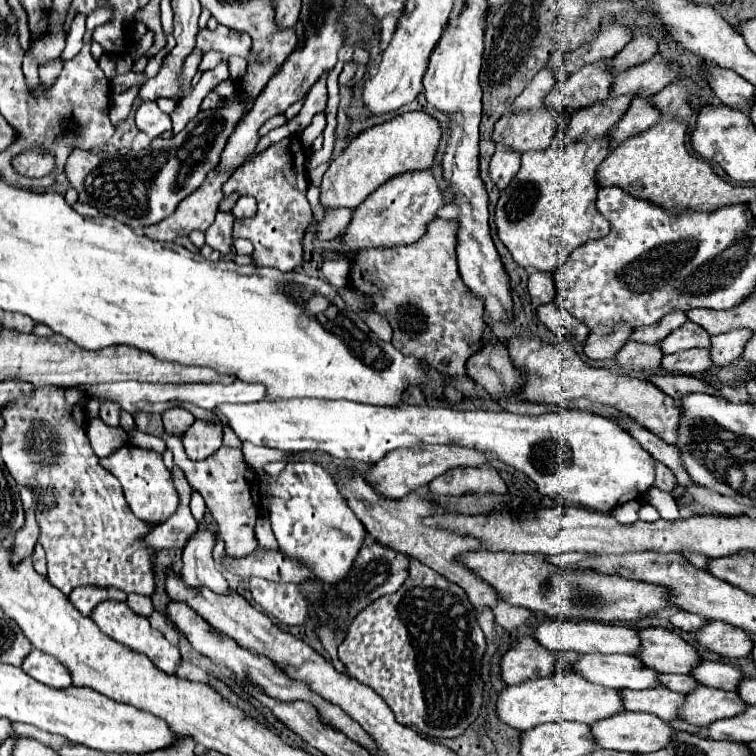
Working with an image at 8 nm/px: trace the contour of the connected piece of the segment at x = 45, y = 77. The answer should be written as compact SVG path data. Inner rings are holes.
M55 59L55 61L39 67L39 77L41 77L41 81L43 81L43 83L41 83L43 89L49 89L51 85L55 85L59 73L61 73L61 59Z

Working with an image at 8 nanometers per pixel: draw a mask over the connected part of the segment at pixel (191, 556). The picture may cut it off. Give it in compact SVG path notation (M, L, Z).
M199 523L199 535L195 535L193 543L189 543L183 549L183 567L181 567L181 579L191 589L211 589L219 595L229 595L231 587L225 581L221 569L213 561L213 535L203 529L203 523Z

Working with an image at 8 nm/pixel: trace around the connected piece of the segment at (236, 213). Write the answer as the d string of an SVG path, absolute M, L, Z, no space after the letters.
M242 195L232 208L231 212L236 219L250 218L255 215L257 211L256 200L248 195Z

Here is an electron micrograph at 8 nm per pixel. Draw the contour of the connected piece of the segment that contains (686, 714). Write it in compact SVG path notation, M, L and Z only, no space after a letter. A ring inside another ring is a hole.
M699 685L693 691L685 693L685 701L679 707L677 717L685 723L707 727L717 719L739 715L743 707L745 705L739 703L739 697L735 697L733 691L719 691Z

